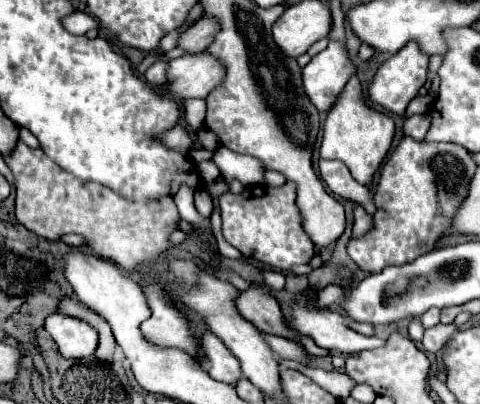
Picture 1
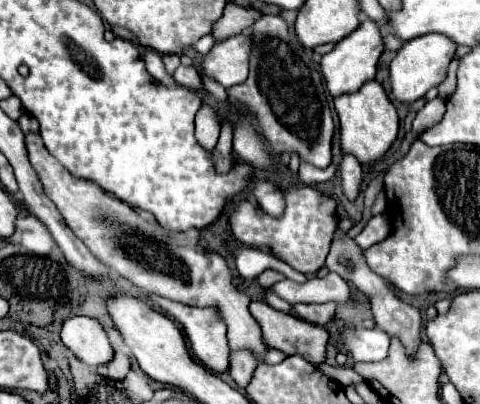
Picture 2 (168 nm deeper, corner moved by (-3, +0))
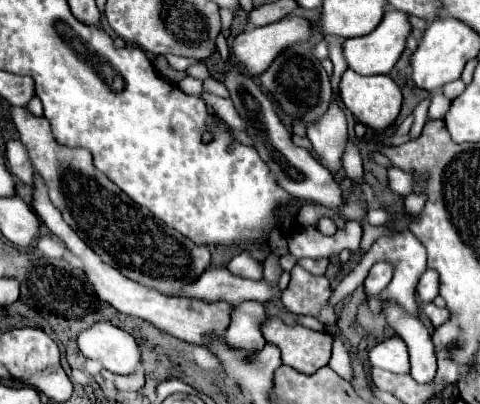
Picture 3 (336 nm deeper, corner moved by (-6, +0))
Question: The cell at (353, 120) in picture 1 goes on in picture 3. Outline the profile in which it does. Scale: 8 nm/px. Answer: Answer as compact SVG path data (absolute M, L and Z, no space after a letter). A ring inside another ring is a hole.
M346 70L342 74L340 98L342 98L344 106L352 112L352 116L360 124L372 128L374 132L382 132L388 126L392 126L394 120L398 118L400 106L402 106L400 88L396 86L396 82L390 76L384 76L384 74L380 74L380 76L360 76L360 74L354 74L354 70Z

